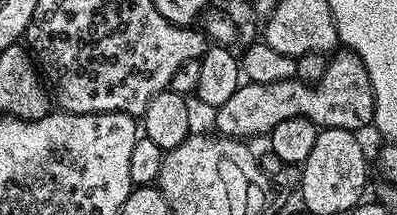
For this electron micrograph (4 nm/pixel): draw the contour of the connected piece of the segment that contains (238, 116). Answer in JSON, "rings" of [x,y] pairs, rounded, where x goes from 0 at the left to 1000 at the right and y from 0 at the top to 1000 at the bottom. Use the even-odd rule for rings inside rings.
{"rings":[[[892,237],[861,242],[846,242],[841,251],[846,265],[836,260],[826,279],[824,326],[809,349],[809,367],[791,391],[751,367],[703,386],[605,391],[602,414],[587,423],[587,442],[577,442],[577,460],[567,460],[567,479],[539,512],[544,591],[572,637],[630,647],[627,637],[637,633],[640,619],[680,623],[683,600],[698,591],[698,572],[741,544],[766,544],[816,600],[907,609],[904,600],[919,595],[922,581],[932,586],[945,558],[945,447],[929,367],[929,330],[919,312],[919,293],[904,270],[902,247]]]}

